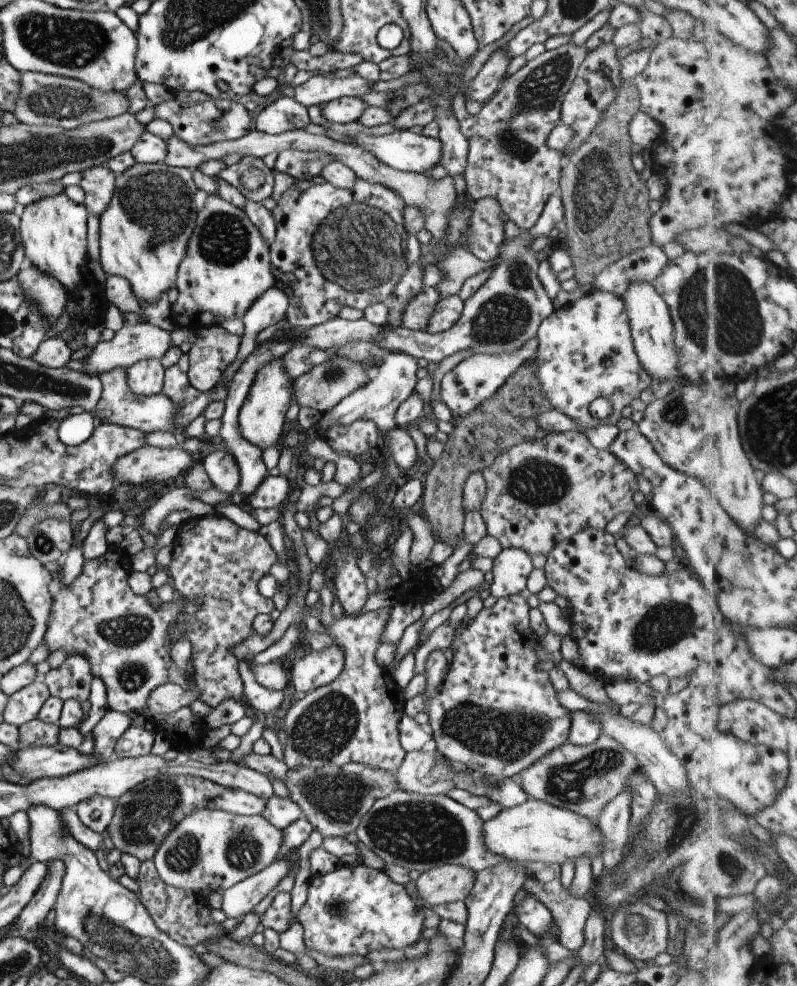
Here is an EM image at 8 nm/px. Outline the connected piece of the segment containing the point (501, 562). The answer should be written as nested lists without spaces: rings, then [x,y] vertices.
[[[505,548],[493,561],[493,580],[489,586],[492,596],[499,599],[523,593],[527,578],[534,570],[531,555],[524,549]]]

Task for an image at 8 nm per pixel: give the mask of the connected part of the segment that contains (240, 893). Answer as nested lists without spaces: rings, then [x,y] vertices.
[[[290,851],[286,856],[279,856],[270,866],[257,872],[254,876],[249,876],[246,880],[221,892],[221,909],[227,918],[240,920],[241,916],[246,916],[249,912],[254,911],[255,906],[268,896],[268,892],[272,892],[280,884],[280,880],[284,880],[284,876],[288,876],[290,870],[294,874],[298,874],[300,862],[292,864],[288,854]]]

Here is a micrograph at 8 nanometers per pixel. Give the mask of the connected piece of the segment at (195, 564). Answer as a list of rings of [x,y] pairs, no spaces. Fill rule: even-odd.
[[[220,514],[204,518],[189,518],[178,526],[172,545],[172,559],[166,568],[172,576],[173,588],[178,590],[183,598],[188,600],[202,600],[198,610],[194,614],[179,613],[176,620],[170,626],[170,647],[175,644],[183,634],[187,633],[191,643],[192,663],[189,666],[191,684],[198,688],[199,699],[206,702],[211,708],[215,708],[226,699],[234,699],[243,703],[245,695],[241,680],[238,660],[232,653],[232,649],[245,639],[257,632],[252,626],[254,618],[258,614],[270,614],[275,609],[271,598],[265,598],[258,591],[258,582],[270,572],[270,566],[277,561],[268,540],[260,534],[260,531],[244,529],[232,520]]]

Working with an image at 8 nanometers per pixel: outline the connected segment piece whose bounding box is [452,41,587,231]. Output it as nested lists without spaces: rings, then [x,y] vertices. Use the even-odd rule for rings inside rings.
[[[571,41],[556,49],[541,53],[519,68],[518,72],[506,77],[495,95],[482,104],[480,113],[475,116],[468,114],[464,108],[464,100],[462,100],[460,92],[452,99],[453,112],[459,122],[460,132],[469,142],[468,180],[465,192],[474,201],[486,198],[486,196],[494,198],[502,206],[506,219],[512,220],[524,231],[529,231],[536,226],[548,198],[560,193],[559,180],[566,156],[562,151],[550,148],[547,145],[547,138],[550,132],[561,123],[563,98],[570,90],[578,67],[586,55],[586,45],[578,46]]]

